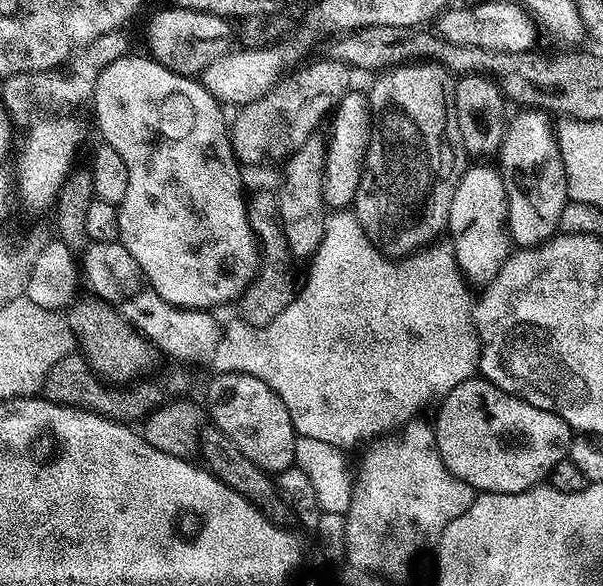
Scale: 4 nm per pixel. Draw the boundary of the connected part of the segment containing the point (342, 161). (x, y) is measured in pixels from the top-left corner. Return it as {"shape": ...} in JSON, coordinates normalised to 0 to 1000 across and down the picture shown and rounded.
{"shape":[[[584,152],[574,157],[556,184],[559,212],[544,232],[544,271],[539,288],[539,345],[547,355],[572,357],[584,348],[595,323],[599,294],[605,288],[605,263],[612,253],[615,184],[612,164],[604,154]]]}

